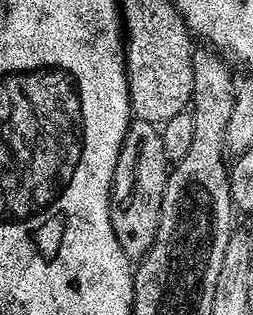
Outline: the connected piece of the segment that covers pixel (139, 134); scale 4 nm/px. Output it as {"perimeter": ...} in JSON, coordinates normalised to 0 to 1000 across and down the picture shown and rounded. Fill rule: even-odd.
{"perimeter":[[[518,384],[458,508],[451,581],[435,600],[443,737],[458,737],[474,787],[490,787],[518,825],[553,825],[609,784],[660,549],[664,517],[628,403],[601,387]]]}

